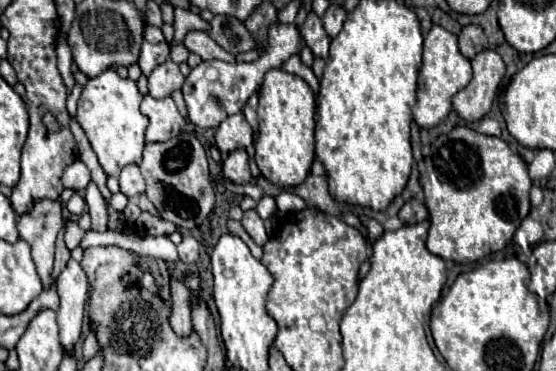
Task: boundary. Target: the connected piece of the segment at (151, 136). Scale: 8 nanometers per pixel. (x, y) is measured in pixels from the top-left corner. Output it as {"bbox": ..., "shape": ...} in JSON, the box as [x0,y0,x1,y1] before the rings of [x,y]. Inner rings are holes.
{"bbox":[140,94,186,142],"shape":[[[148,94],[148,96],[144,96],[140,110],[144,116],[150,118],[150,124],[146,130],[146,142],[166,142],[166,140],[178,136],[182,126],[186,124],[184,116],[178,112],[178,108],[170,96],[156,100]]]}

